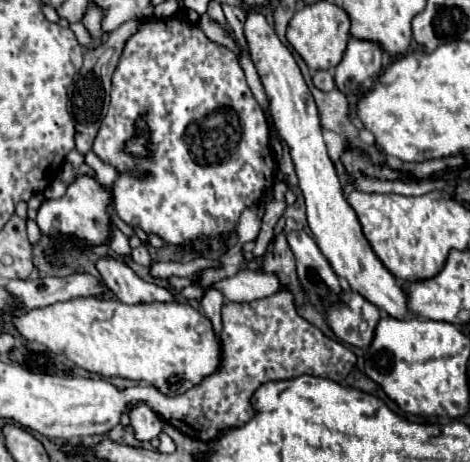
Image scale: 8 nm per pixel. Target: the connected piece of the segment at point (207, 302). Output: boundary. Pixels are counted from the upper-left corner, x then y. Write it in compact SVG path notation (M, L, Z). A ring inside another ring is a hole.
M211 287L205 289L203 297L201 297L201 311L211 319L215 333L221 333L221 305L225 303L225 297L219 289Z

